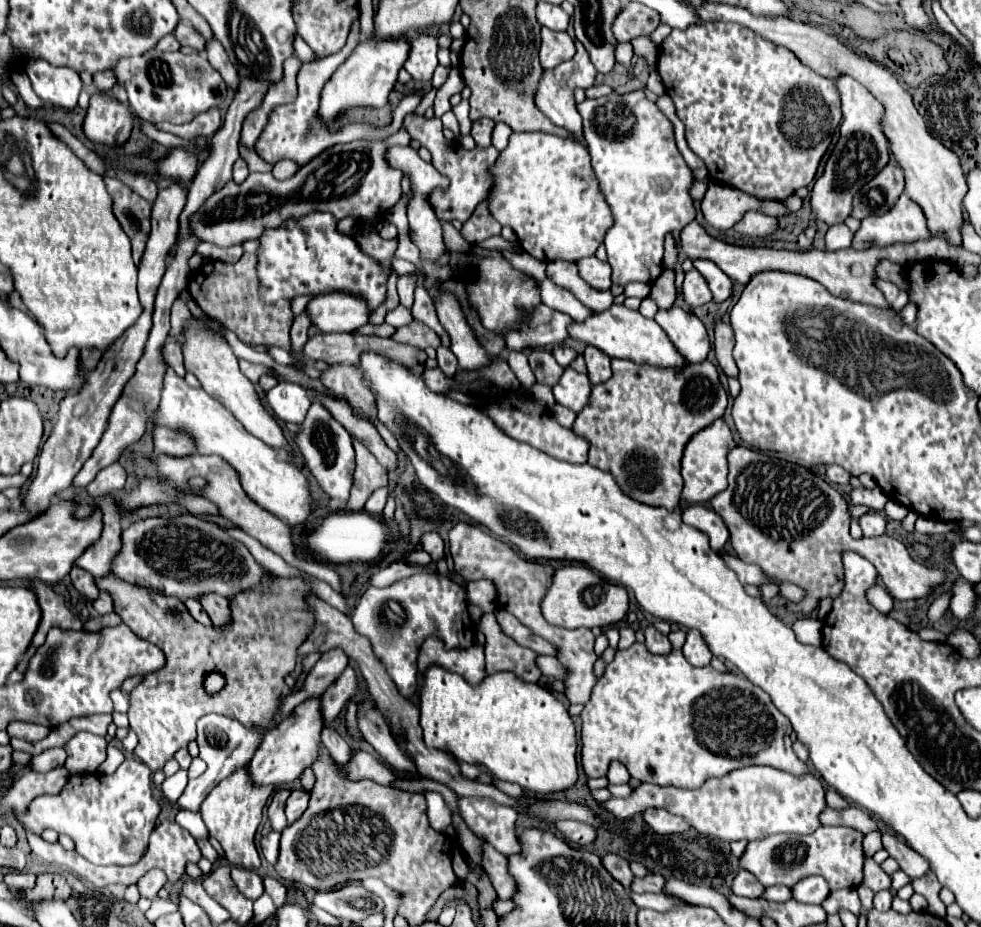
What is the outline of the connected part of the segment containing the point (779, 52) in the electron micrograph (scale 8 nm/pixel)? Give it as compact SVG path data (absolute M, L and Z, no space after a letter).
M704 22L700 26L690 26L686 30L672 30L672 34L660 46L658 68L660 68L660 76L662 76L666 94L674 100L676 114L686 126L686 142L690 146L690 150L704 160L712 182L722 184L722 186L730 186L730 188L738 188L738 190L752 194L756 198L762 198L762 200L782 200L782 198L790 196L794 192L794 188L810 186L810 182L814 180L818 162L824 156L824 152L828 150L832 136L834 136L838 124L842 122L838 90L830 78L824 78L824 76L812 72L812 68L804 66L792 54L792 50L788 50L784 46L776 46L776 44L768 42L766 38L760 38L756 32L752 32L744 26L736 26L732 22Z

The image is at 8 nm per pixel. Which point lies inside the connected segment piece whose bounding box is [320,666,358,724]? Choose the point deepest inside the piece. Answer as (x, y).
(332, 700)

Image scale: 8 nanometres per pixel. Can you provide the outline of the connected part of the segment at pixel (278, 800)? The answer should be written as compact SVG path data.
M276 792L272 798L272 804L268 806L268 820L276 832L282 832L288 826L286 816L284 816L284 806L286 806L288 796L290 792Z

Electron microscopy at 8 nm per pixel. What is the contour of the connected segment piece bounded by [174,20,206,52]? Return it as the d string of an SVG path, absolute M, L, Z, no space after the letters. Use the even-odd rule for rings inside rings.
M180 20L178 26L176 26L176 30L174 30L174 34L176 34L176 38L178 38L178 42L180 42L182 46L190 46L190 48L194 48L194 50L198 50L198 52L204 52L206 40L204 40L200 34L196 34L196 30L194 30L188 22Z

